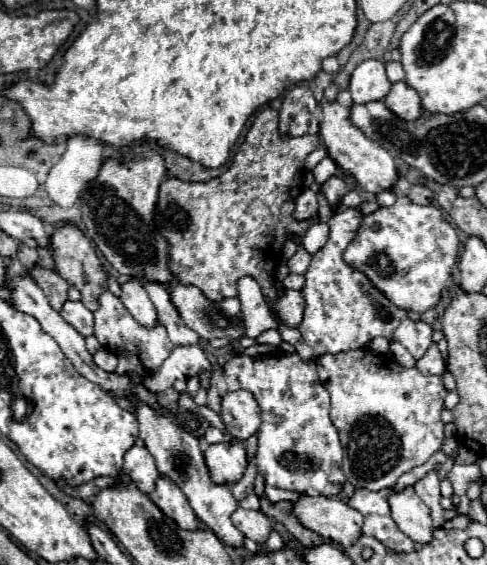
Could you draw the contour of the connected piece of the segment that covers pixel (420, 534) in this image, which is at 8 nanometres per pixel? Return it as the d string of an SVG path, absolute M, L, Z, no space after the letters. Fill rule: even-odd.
M404 487L402 491L388 489L386 499L392 511L392 519L402 533L418 543L428 543L432 539L434 527L430 519L430 509L416 495L414 487Z

